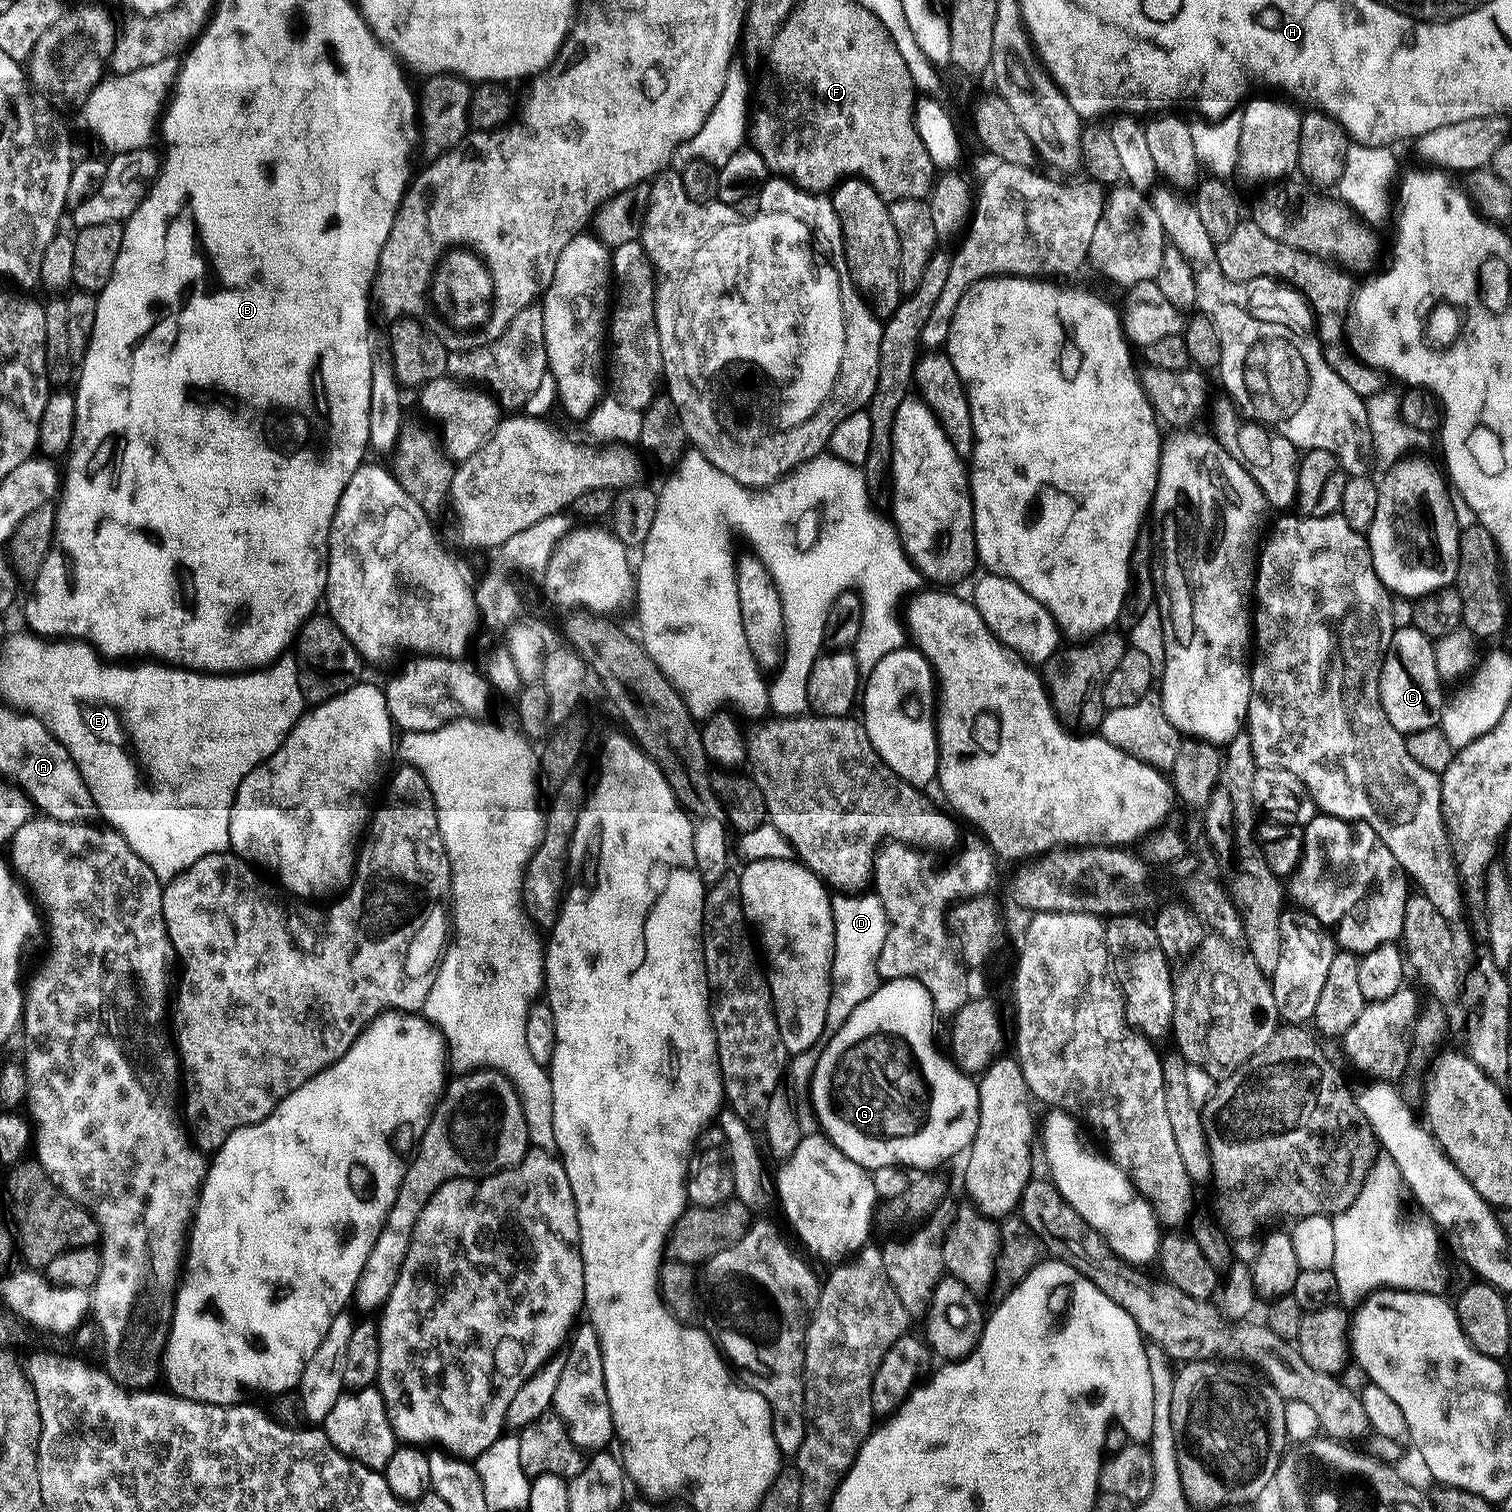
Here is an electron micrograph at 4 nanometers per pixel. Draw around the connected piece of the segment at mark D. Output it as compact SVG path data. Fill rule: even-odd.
M874 894L833 895L832 913L834 914L832 997L826 1014L825 1037L838 1034L846 1018L850 1018L850 1014L854 1014L854 1010L858 1010L858 1006L862 1006L862 1002L866 1002L866 998L870 998L870 994L876 992L881 983L876 967L882 954L882 942L886 942L889 925L886 910Z

